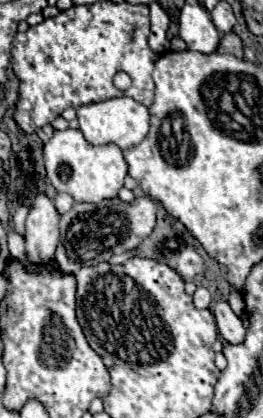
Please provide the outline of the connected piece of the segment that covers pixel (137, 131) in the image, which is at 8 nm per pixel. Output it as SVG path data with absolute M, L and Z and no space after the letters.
M118 97L118 99L92 103L92 105L82 105L78 109L78 121L86 141L90 141L92 145L114 143L122 151L136 147L148 133L148 109L142 103L134 101L132 97Z

